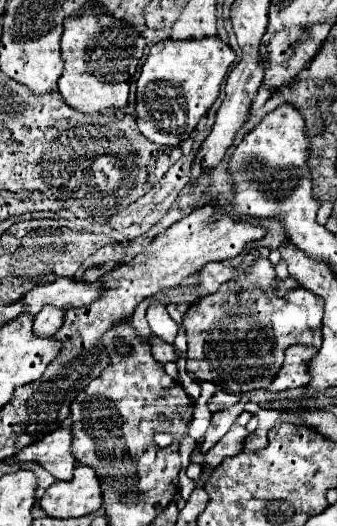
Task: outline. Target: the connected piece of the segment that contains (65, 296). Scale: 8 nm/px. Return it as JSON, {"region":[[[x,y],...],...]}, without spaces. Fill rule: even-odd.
{"region":[[[60,277],[54,283],[36,285],[30,293],[26,293],[24,313],[36,315],[42,309],[42,305],[48,305],[48,303],[56,307],[64,307],[64,309],[84,307],[96,301],[100,293],[104,293],[104,285],[100,285],[100,279],[94,283],[88,283],[84,279],[78,281],[70,277]]]}

